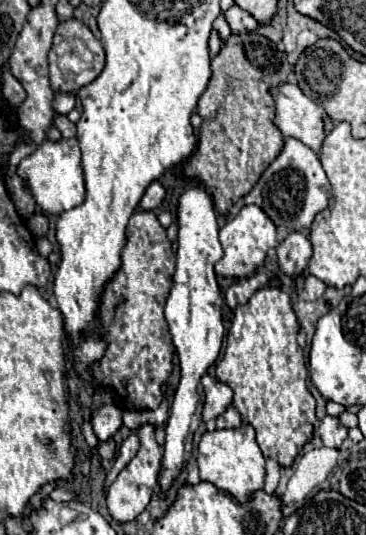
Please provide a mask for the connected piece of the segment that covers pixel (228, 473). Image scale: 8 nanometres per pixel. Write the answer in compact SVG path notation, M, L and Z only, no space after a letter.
M242 424L234 430L214 430L206 432L198 444L198 468L200 480L216 484L216 488L228 492L238 502L246 502L254 492L264 488L264 456L256 444L254 428Z

